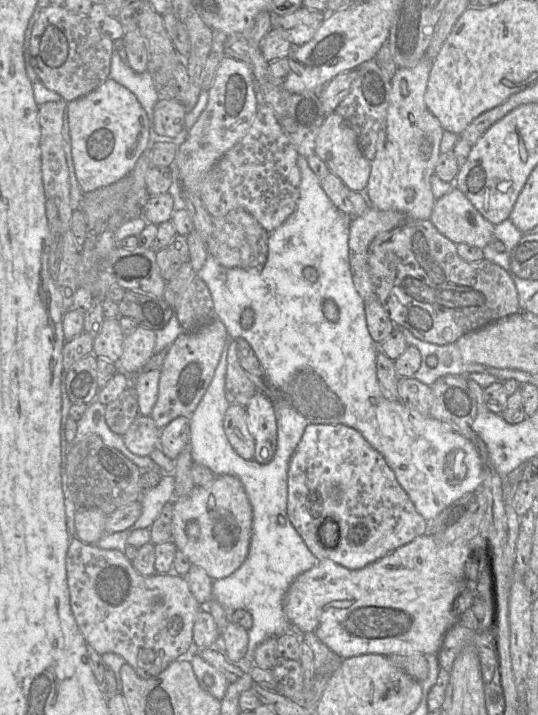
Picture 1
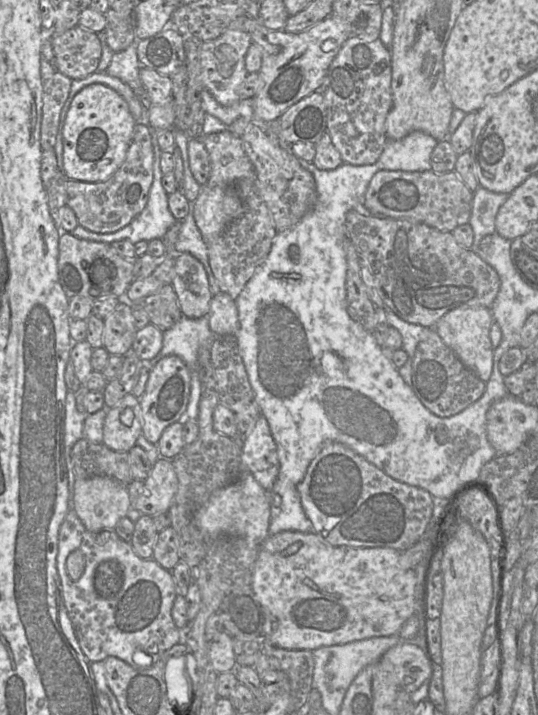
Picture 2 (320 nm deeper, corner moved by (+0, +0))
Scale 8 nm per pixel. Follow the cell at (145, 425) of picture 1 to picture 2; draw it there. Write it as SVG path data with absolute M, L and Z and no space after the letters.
M132 393L125 395L114 407L107 410L103 425L103 444L118 452L128 452L142 435L142 410L139 399Z

